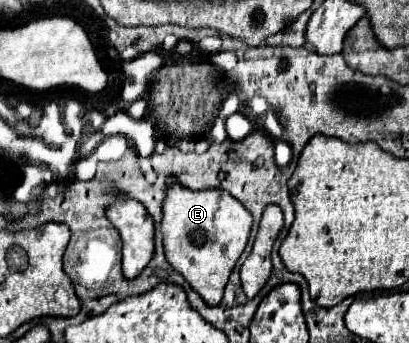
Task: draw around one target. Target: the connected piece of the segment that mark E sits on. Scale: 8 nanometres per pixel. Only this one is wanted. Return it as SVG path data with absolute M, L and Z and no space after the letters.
M176 182L168 186L162 220L166 258L208 306L220 304L230 272L248 244L252 222L252 214L220 188L192 192Z

